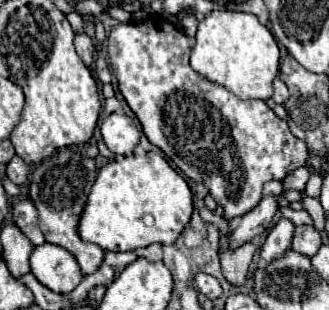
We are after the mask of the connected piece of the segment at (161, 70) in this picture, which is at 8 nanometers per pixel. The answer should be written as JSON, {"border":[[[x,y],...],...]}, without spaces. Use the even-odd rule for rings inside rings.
{"border":[[[149,16],[149,18],[141,20],[141,22],[117,24],[117,26],[111,30],[111,34],[107,36],[109,60],[111,60],[111,66],[113,66],[115,74],[117,74],[119,90],[121,90],[125,102],[129,104],[129,108],[131,108],[131,110],[135,112],[135,116],[139,118],[139,122],[141,122],[141,126],[143,126],[143,132],[145,132],[145,136],[149,138],[149,142],[155,144],[155,146],[159,146],[159,148],[165,152],[165,156],[169,156],[185,176],[189,176],[189,178],[195,180],[195,182],[203,182],[203,184],[209,188],[209,194],[215,198],[215,202],[225,208],[223,216],[225,216],[227,220],[231,220],[231,218],[235,218],[235,216],[243,216],[243,214],[249,212],[253,206],[257,206],[257,202],[261,200],[261,188],[263,188],[265,182],[269,182],[269,180],[283,180],[283,178],[285,178],[287,174],[291,174],[293,170],[297,170],[297,168],[301,168],[301,166],[307,166],[309,150],[307,150],[307,146],[305,146],[303,140],[299,140],[299,138],[295,138],[295,136],[291,134],[287,122],[281,120],[281,118],[277,118],[275,112],[273,112],[263,100],[239,100],[239,98],[237,98],[235,94],[231,94],[227,88],[223,88],[223,86],[219,86],[219,84],[215,84],[215,82],[209,82],[209,80],[203,78],[199,72],[195,72],[195,70],[191,68],[191,64],[189,64],[189,54],[191,54],[193,44],[195,44],[195,38],[185,36],[175,24],[171,24],[171,22],[169,22],[167,18],[163,18],[163,16]]]}

